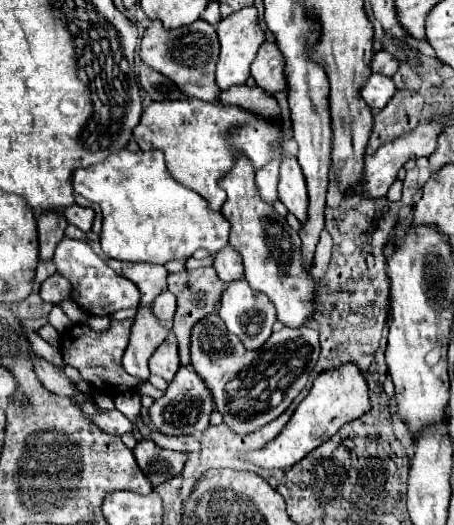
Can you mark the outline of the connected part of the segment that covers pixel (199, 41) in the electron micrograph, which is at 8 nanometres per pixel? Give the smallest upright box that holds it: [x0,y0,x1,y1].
[139,19,219,103]

